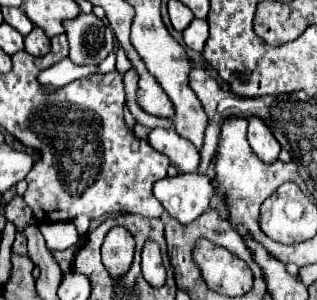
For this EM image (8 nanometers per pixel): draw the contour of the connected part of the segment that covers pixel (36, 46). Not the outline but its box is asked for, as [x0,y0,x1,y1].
[25,28,51,56]

